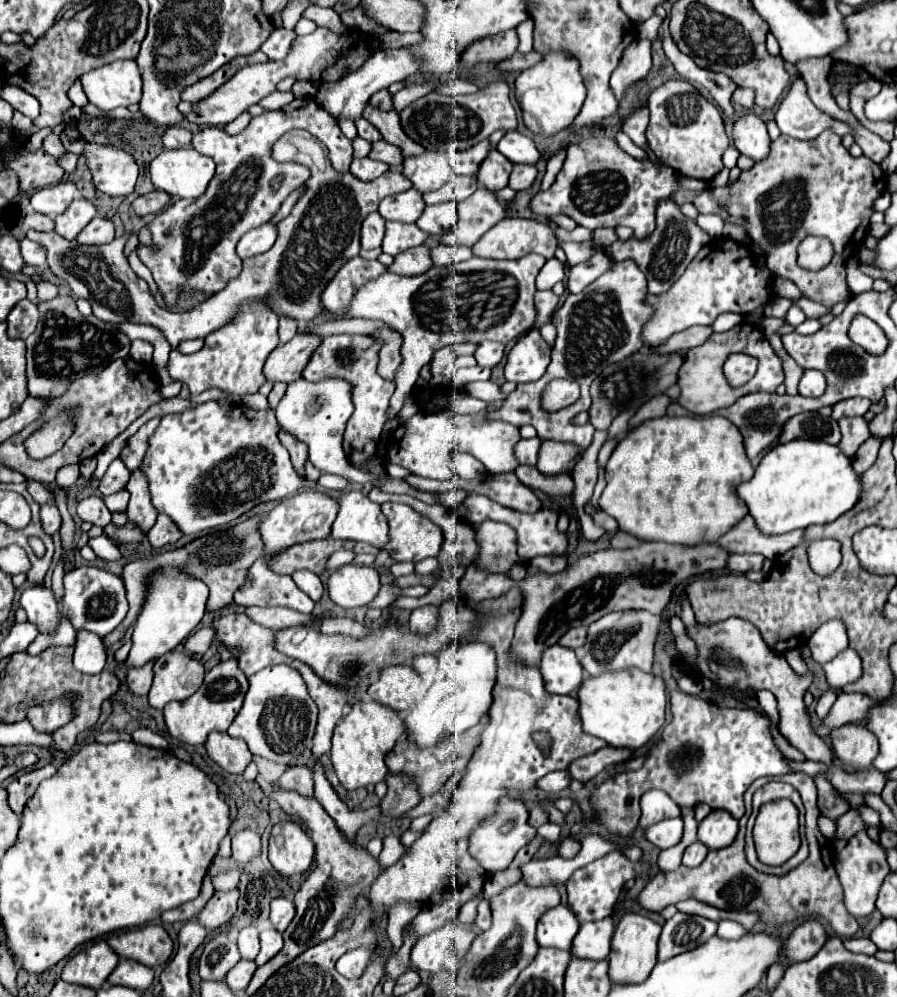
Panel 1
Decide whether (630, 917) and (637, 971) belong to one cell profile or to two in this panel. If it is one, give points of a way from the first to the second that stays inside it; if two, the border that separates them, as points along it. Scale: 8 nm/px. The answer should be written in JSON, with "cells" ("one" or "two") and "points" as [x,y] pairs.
{"cells":"one","points":[[633,944]]}

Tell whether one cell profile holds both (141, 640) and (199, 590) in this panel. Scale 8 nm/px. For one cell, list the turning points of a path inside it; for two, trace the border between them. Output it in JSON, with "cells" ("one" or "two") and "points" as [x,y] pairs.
{"cells":"one","points":[[171,615]]}

